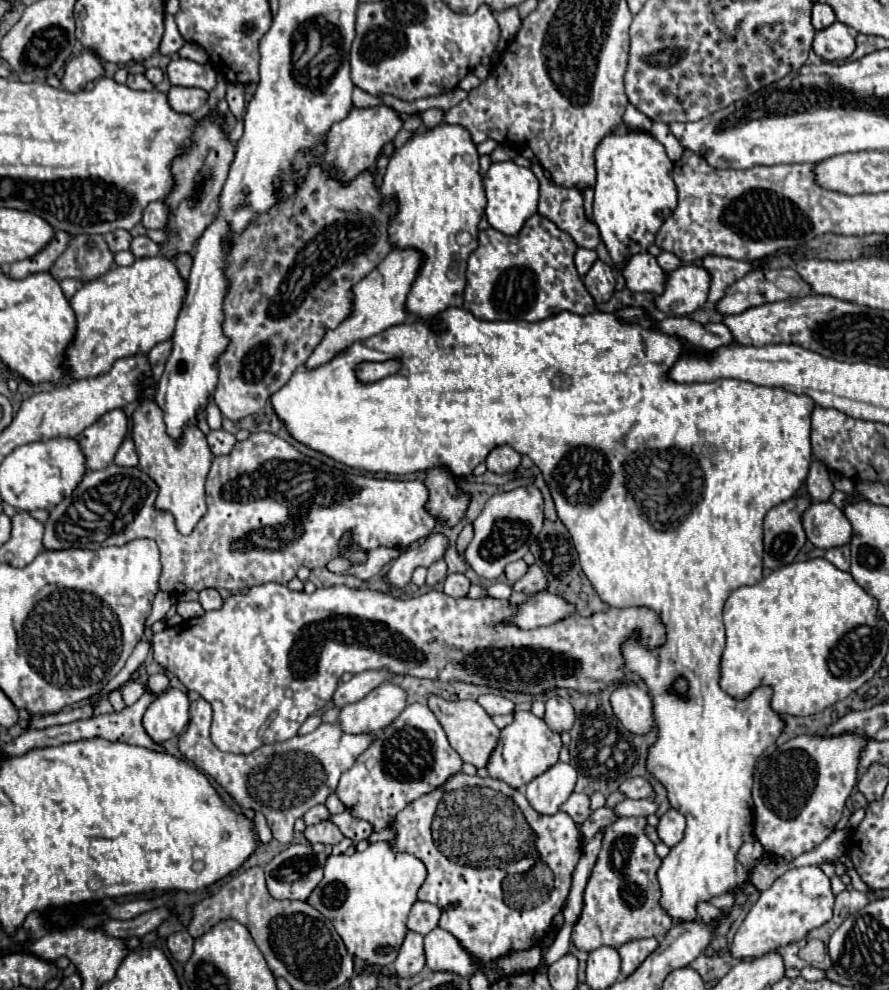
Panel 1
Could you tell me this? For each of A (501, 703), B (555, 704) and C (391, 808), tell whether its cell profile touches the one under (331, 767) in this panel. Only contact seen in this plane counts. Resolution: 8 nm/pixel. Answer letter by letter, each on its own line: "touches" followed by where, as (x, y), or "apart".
A: apart
B: apart
C: touches (354, 762)

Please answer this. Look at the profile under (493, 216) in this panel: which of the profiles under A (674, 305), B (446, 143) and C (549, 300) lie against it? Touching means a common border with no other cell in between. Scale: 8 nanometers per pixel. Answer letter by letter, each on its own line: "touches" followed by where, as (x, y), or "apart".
A: apart
B: touches (485, 195)
C: touches (519, 229)

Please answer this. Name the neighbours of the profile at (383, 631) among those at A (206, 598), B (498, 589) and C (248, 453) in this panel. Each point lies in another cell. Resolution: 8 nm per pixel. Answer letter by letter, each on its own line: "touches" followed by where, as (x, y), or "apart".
A: touches (216, 608)
B: touches (497, 598)
C: touches (260, 584)

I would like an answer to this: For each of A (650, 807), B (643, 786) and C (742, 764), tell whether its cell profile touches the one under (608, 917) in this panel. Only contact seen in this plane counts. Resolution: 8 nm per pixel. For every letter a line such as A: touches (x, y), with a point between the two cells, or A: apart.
A: touches (633, 816)
B: apart
C: touches (660, 893)

